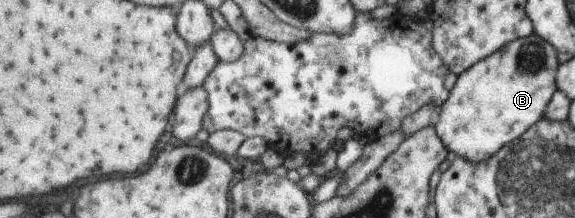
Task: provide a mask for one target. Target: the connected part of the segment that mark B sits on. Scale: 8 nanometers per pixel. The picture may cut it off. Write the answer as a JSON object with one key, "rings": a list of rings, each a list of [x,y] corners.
{"rings":[[[535,32],[528,38],[517,39],[509,46],[494,51],[488,58],[480,59],[478,63],[474,63],[458,76],[454,87],[450,90],[449,98],[441,105],[442,109],[435,125],[437,135],[441,137],[447,151],[456,153],[457,157],[464,157],[472,163],[486,161],[541,121],[549,107],[549,102],[559,89],[557,75],[558,61],[556,61],[554,45],[546,43],[546,40]]]}

